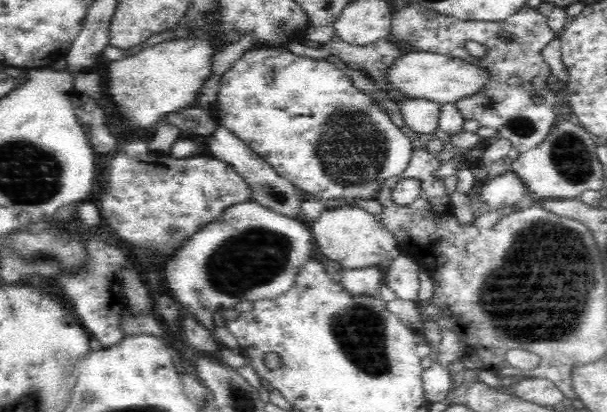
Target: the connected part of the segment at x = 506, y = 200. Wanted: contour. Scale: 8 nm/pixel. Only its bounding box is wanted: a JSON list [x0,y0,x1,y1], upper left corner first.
[477,171,524,209]

